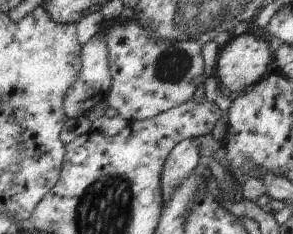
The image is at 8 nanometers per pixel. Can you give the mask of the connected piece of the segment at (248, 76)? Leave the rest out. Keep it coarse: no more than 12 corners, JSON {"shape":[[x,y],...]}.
{"shape":[[243,33],[217,55],[225,92],[259,82],[273,45]]}

